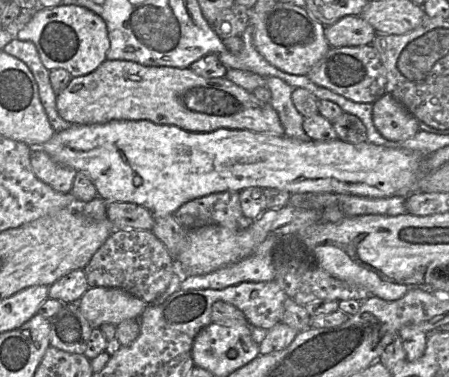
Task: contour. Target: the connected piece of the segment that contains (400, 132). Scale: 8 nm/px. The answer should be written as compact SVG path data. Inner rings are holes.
M385 94L372 105L374 126L385 139L405 141L420 131L419 121L393 96Z

